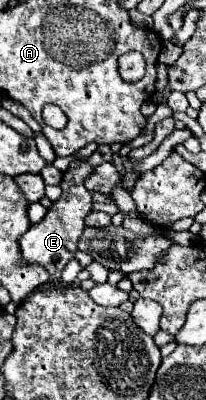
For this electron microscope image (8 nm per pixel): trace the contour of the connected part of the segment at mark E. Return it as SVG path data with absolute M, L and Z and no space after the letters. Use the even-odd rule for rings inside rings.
M79 165L75 169L67 169L61 181L61 189L63 195L51 205L51 209L47 211L47 215L43 217L43 221L35 223L29 227L29 231L25 235L19 237L19 251L21 251L21 261L31 265L37 263L41 267L47 269L49 273L49 281L51 283L59 283L61 279L61 271L65 269L65 265L75 259L77 253L77 241L85 229L85 215L91 211L91 195L83 185L83 179L93 171L91 165Z

